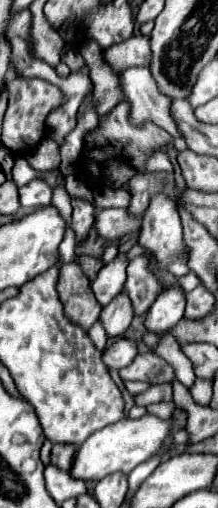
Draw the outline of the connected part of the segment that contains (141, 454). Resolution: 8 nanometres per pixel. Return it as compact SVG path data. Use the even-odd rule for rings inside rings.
M144 415L140 419L120 419L112 425L106 425L104 429L94 431L84 443L78 445L74 453L74 461L70 467L70 477L82 479L82 481L100 481L102 477L122 471L130 473L136 465L146 461L150 455L156 455L162 451L162 443L172 427L172 419L158 419L154 415Z

